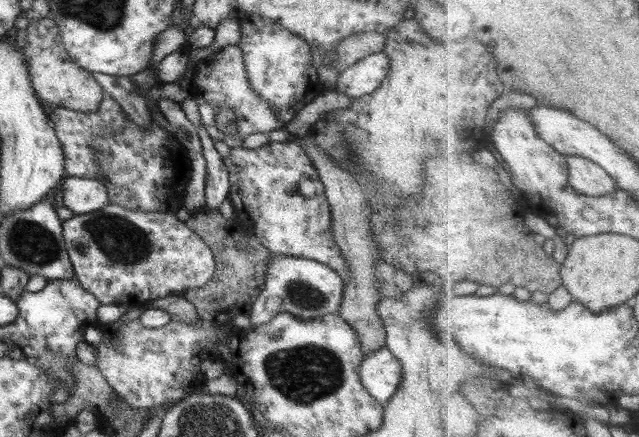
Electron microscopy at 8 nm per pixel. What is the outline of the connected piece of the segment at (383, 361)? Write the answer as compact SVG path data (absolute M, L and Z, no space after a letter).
M386 346L364 357L357 371L362 386L382 405L394 396L402 382L401 363Z

